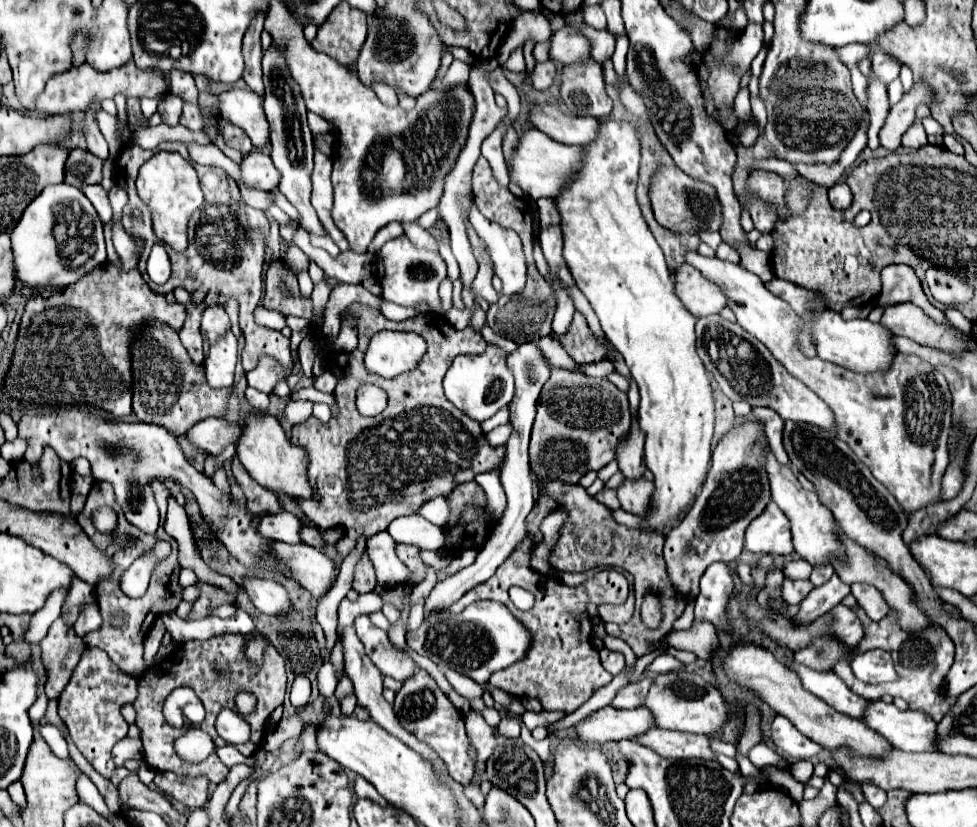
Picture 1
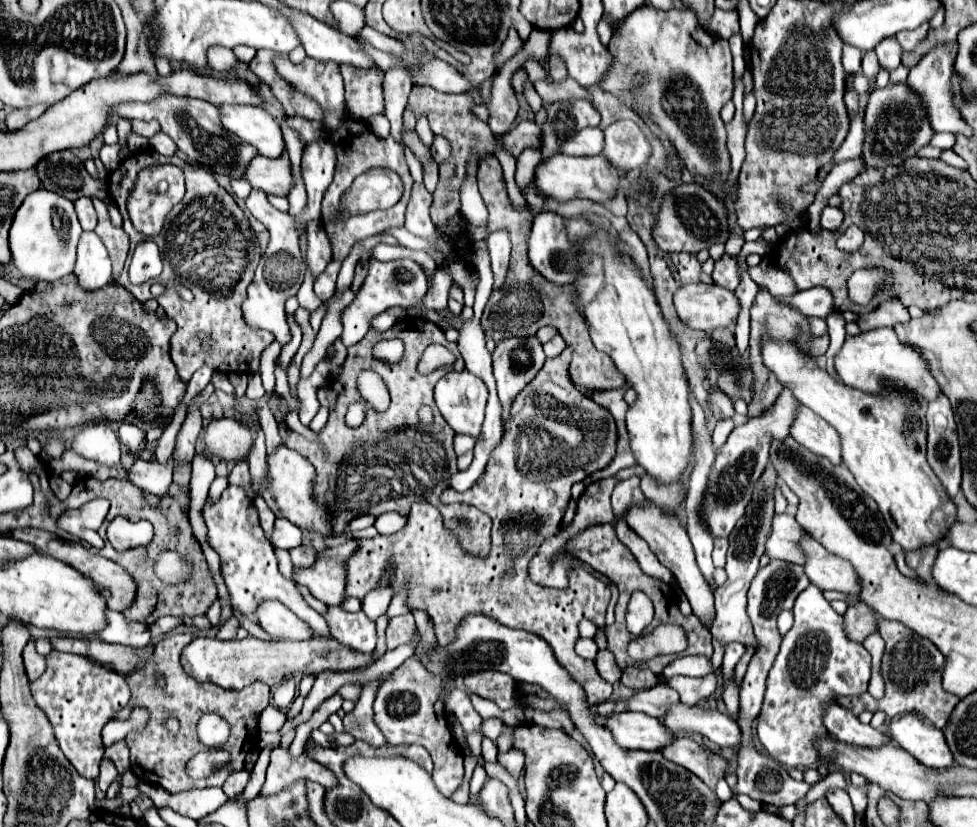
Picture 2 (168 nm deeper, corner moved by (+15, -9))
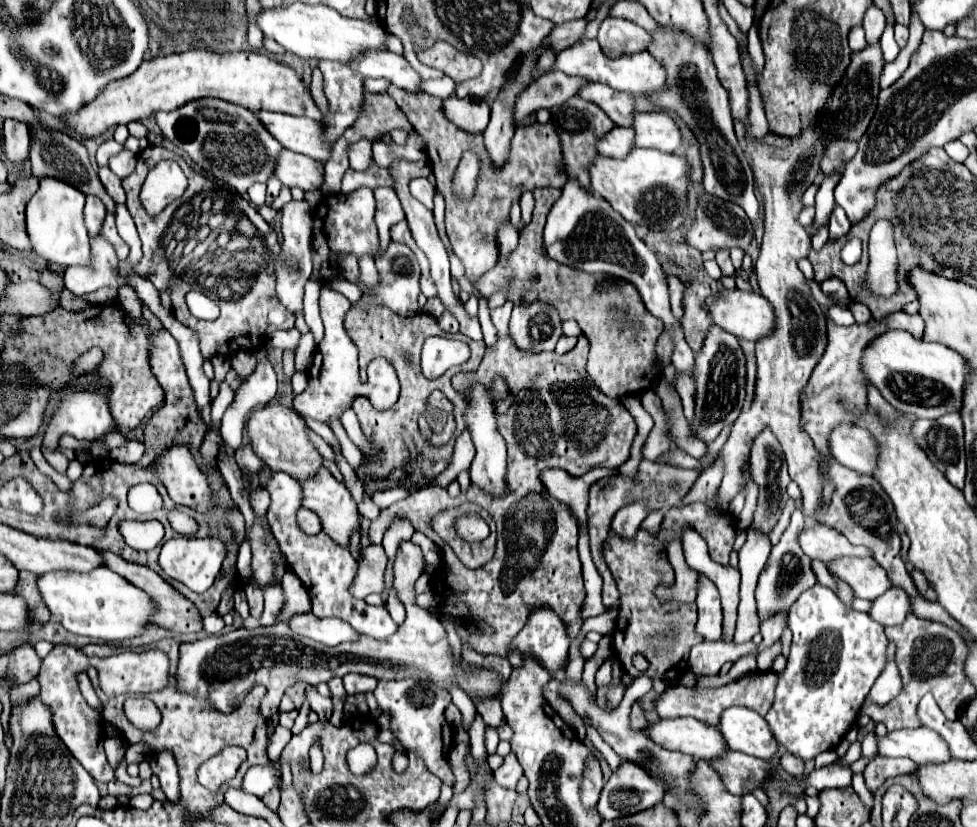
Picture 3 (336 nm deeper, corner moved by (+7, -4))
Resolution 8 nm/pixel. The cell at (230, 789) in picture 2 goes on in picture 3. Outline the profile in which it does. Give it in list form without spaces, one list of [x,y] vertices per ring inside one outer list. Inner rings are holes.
[[[252,766],[242,782],[242,790],[250,792],[254,796],[268,794],[276,784],[280,782],[280,776],[270,766]]]

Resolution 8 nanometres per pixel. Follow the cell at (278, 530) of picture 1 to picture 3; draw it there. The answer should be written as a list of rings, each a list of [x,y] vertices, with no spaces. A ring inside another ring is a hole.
[[[300,508],[298,510],[298,524],[300,524],[300,528],[306,534],[318,534],[322,530],[320,518],[312,510],[308,510],[308,508]]]

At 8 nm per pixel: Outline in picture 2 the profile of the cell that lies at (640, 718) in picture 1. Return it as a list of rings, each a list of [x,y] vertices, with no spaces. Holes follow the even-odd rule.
[[[612,713],[604,727],[608,727],[614,741],[624,749],[656,751],[674,739],[656,717],[648,717],[644,713]]]

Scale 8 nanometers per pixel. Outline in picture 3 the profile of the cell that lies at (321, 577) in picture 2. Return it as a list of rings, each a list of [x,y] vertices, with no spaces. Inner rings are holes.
[[[370,544],[362,552],[362,562],[358,566],[358,574],[350,586],[352,596],[366,598],[372,592],[384,590],[384,574],[388,566],[388,556],[380,544]]]

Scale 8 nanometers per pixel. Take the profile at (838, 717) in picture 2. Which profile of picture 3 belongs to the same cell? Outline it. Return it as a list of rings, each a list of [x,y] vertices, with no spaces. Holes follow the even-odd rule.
[[[924,726],[914,730],[888,732],[884,738],[878,738],[878,752],[880,756],[910,758],[918,766],[942,764],[952,760],[948,744],[944,744],[944,740],[936,732]]]

